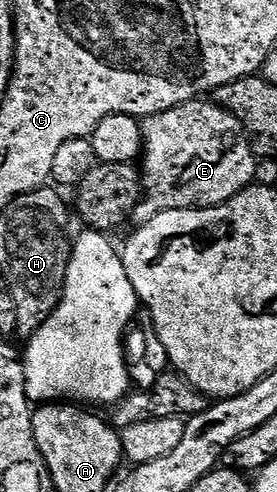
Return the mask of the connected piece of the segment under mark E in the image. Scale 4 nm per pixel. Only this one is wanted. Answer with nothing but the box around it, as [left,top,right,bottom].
[134,99,259,222]

